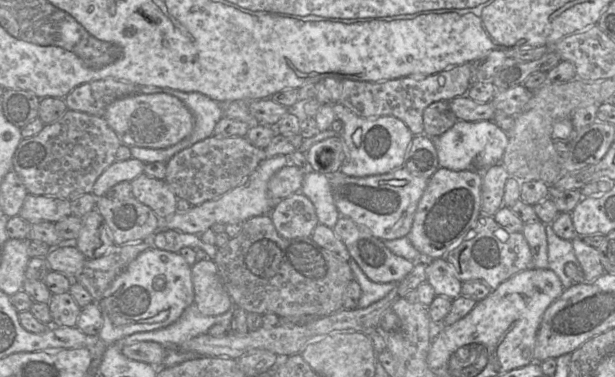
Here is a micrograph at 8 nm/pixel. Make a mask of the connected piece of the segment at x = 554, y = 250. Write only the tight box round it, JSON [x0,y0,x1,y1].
[546,225,581,289]

